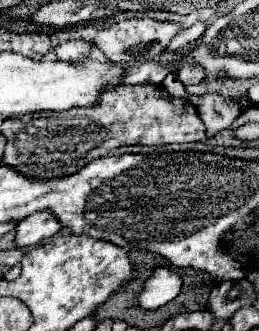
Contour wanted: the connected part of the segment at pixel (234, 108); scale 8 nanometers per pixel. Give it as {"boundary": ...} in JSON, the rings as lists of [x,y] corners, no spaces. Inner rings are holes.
{"boundary":[[[204,94],[196,110],[200,112],[202,122],[206,124],[208,134],[212,136],[226,130],[240,114],[240,108],[236,102],[230,106],[230,102],[224,102],[224,98],[218,94]]]}

